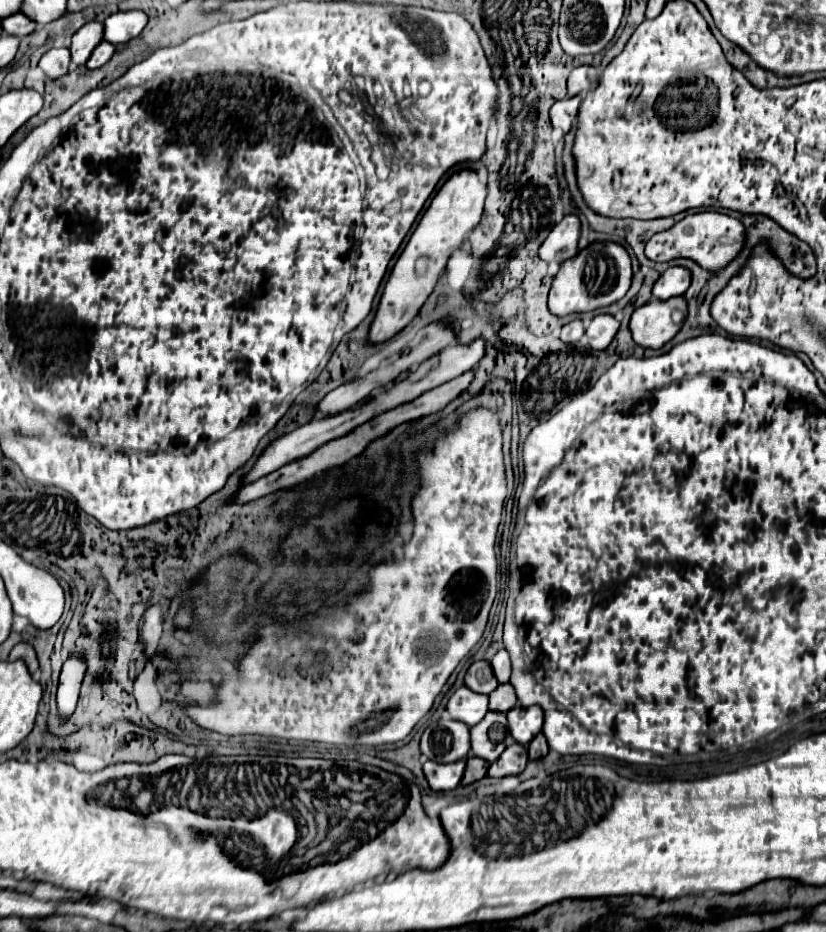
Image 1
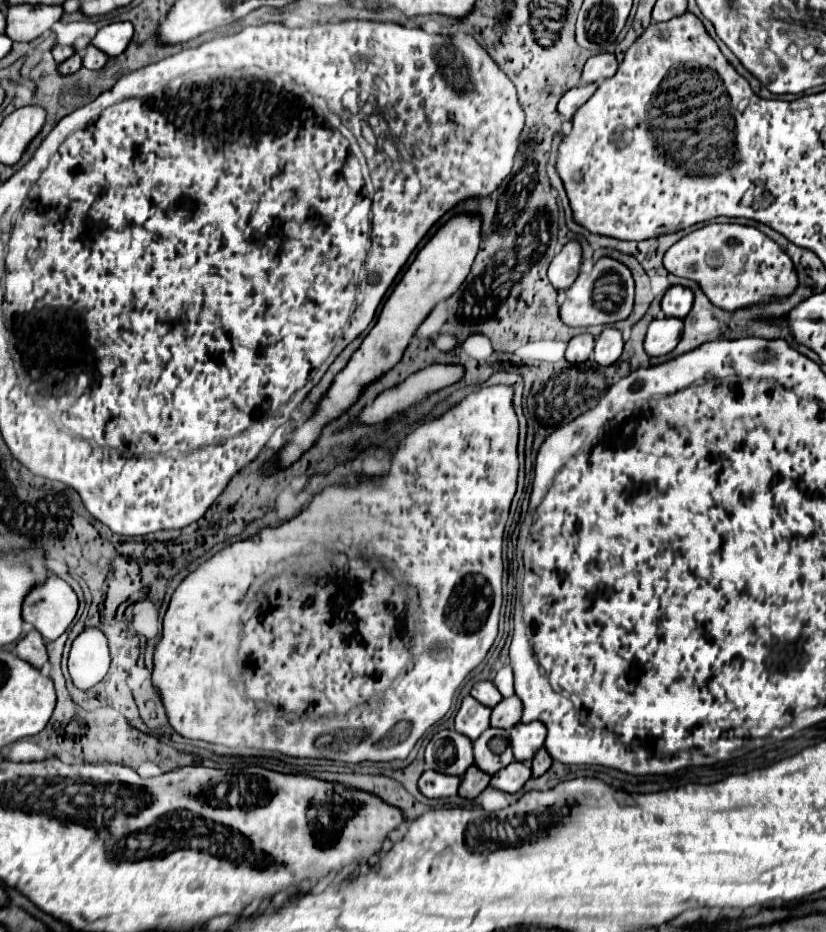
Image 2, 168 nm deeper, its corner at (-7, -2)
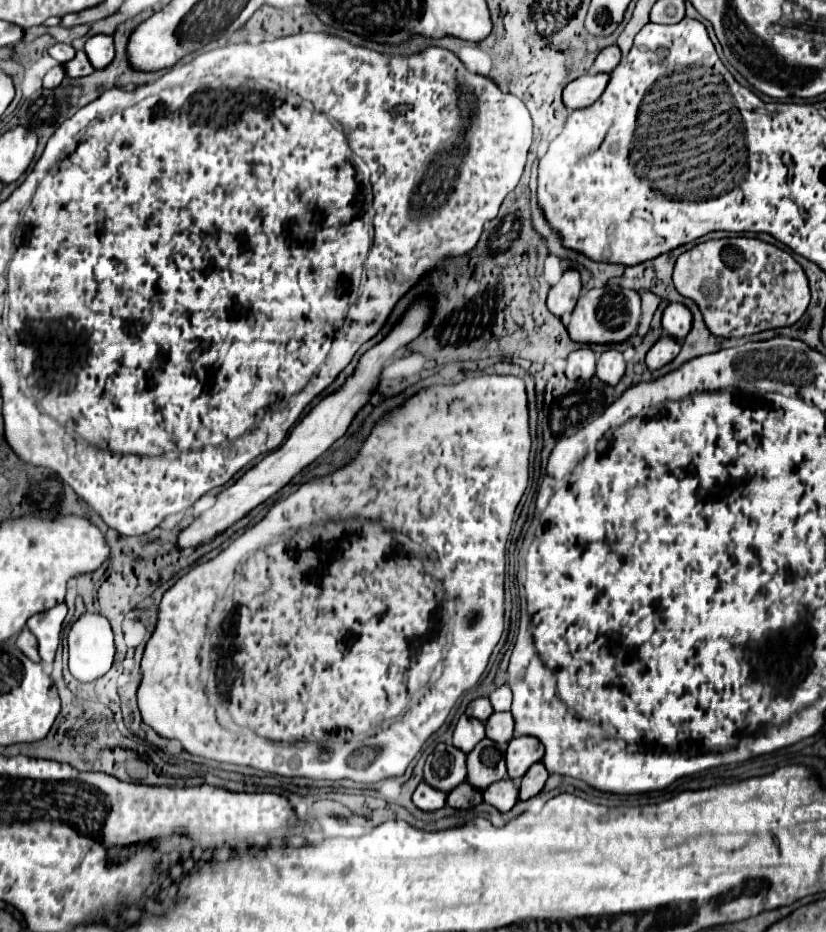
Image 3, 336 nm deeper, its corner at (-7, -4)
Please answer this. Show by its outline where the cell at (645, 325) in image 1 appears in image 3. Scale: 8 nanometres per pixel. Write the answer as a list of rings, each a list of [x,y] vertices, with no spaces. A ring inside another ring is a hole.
[[[662,335],[646,353],[646,365],[650,371],[664,367],[666,363],[670,363],[680,351],[680,343],[674,337]]]

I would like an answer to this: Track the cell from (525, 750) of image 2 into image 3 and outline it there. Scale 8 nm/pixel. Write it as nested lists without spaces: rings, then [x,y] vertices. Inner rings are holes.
[[[514,737],[508,743],[506,749],[506,765],[508,765],[508,777],[514,781],[520,781],[522,775],[528,771],[528,767],[544,757],[544,745],[536,737]]]

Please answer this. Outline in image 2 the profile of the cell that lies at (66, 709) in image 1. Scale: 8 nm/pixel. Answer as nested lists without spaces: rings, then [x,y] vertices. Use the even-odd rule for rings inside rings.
[[[86,627],[72,643],[68,671],[78,689],[94,687],[110,669],[108,639],[98,627]]]

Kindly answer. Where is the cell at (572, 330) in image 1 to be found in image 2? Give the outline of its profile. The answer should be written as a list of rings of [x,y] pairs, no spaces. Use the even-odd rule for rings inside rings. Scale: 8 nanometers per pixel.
[[[584,333],[584,335],[576,335],[570,339],[568,349],[566,349],[566,361],[572,365],[582,365],[590,359],[590,353],[594,349],[594,337]]]

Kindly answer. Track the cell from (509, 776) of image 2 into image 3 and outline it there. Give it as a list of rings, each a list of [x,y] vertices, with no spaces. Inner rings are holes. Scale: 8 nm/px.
[[[506,777],[504,781],[496,781],[488,789],[484,789],[484,801],[500,811],[510,811],[518,801],[518,787],[510,777]]]

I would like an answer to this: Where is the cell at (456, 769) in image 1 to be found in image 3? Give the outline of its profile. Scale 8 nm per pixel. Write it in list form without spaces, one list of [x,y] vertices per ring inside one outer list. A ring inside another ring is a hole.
[[[422,781],[416,787],[412,801],[416,807],[420,807],[424,811],[434,811],[434,809],[440,809],[446,805],[446,793],[440,793],[438,789],[432,789],[432,787],[428,787],[426,781]]]

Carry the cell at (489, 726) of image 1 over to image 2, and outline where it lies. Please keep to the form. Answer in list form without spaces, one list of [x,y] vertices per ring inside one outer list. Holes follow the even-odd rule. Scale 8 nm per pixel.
[[[490,727],[474,741],[474,763],[484,773],[494,775],[510,761],[512,761],[512,749],[506,731]]]

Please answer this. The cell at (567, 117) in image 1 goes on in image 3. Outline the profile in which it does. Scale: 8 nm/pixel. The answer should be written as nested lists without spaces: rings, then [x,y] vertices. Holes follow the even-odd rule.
[[[596,73],[596,75],[584,75],[568,83],[564,89],[564,97],[562,97],[564,105],[568,109],[582,109],[582,107],[592,105],[606,89],[608,79],[610,79],[608,73]]]

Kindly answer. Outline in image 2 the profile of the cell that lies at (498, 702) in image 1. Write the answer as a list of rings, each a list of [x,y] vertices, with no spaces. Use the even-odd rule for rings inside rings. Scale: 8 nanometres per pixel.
[[[514,695],[514,697],[502,699],[502,703],[498,703],[492,709],[490,727],[496,727],[496,729],[512,729],[516,723],[520,723],[520,717],[522,717],[522,703]]]

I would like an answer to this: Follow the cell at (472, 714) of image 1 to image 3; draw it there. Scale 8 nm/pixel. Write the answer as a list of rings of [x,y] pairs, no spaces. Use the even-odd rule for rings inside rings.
[[[462,715],[454,729],[454,747],[462,749],[464,753],[470,753],[478,741],[482,741],[484,735],[484,723],[476,721],[468,715]]]

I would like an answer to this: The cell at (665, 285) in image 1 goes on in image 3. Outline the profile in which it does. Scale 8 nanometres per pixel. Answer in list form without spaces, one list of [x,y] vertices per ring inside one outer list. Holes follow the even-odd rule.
[[[670,303],[662,315],[662,327],[668,335],[682,341],[692,327],[692,313],[684,303]]]

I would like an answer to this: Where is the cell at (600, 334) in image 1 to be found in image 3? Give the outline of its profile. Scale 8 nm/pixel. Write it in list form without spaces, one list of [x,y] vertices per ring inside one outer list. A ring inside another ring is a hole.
[[[610,347],[600,355],[598,365],[596,365],[596,375],[608,385],[616,385],[620,377],[624,375],[624,369],[626,369],[626,363],[622,359],[622,353]]]

